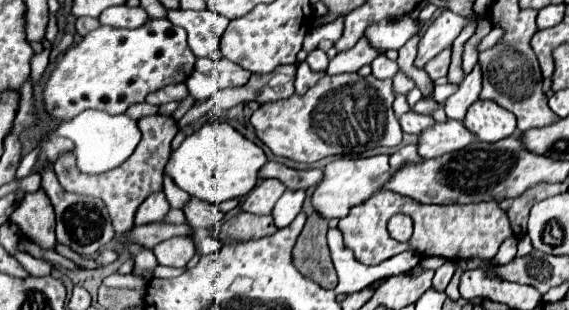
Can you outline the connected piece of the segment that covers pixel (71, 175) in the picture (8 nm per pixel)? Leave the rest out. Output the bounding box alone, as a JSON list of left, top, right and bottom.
[54,114,178,234]

